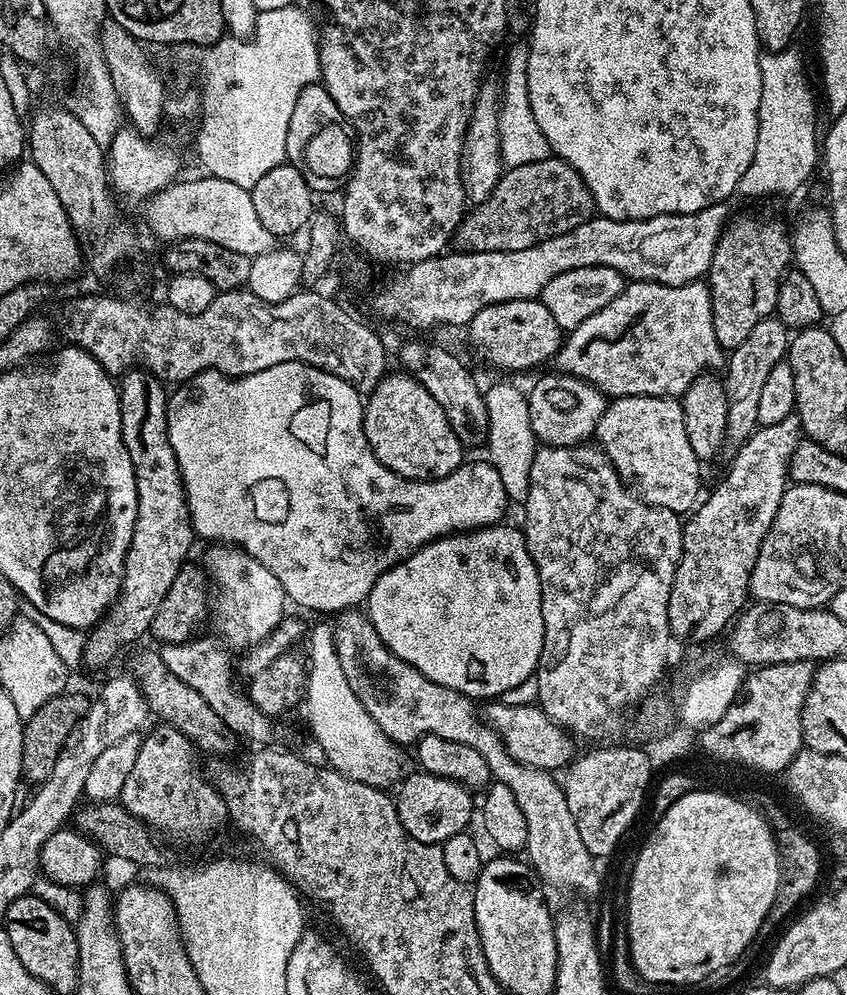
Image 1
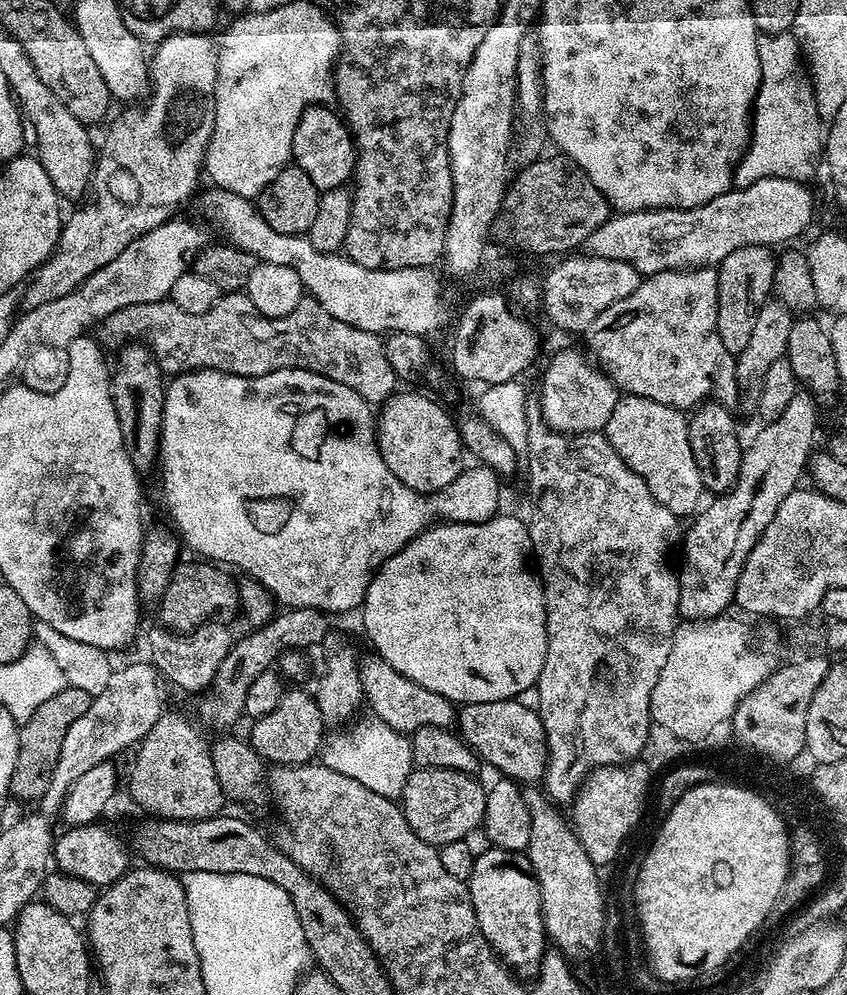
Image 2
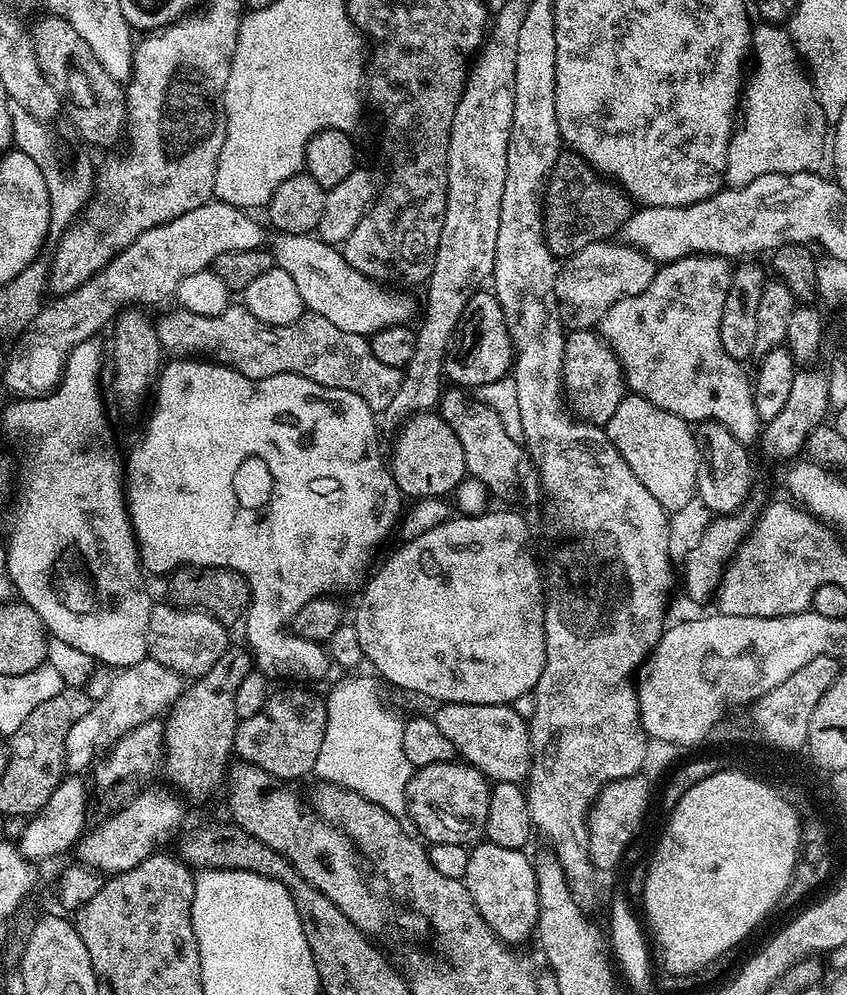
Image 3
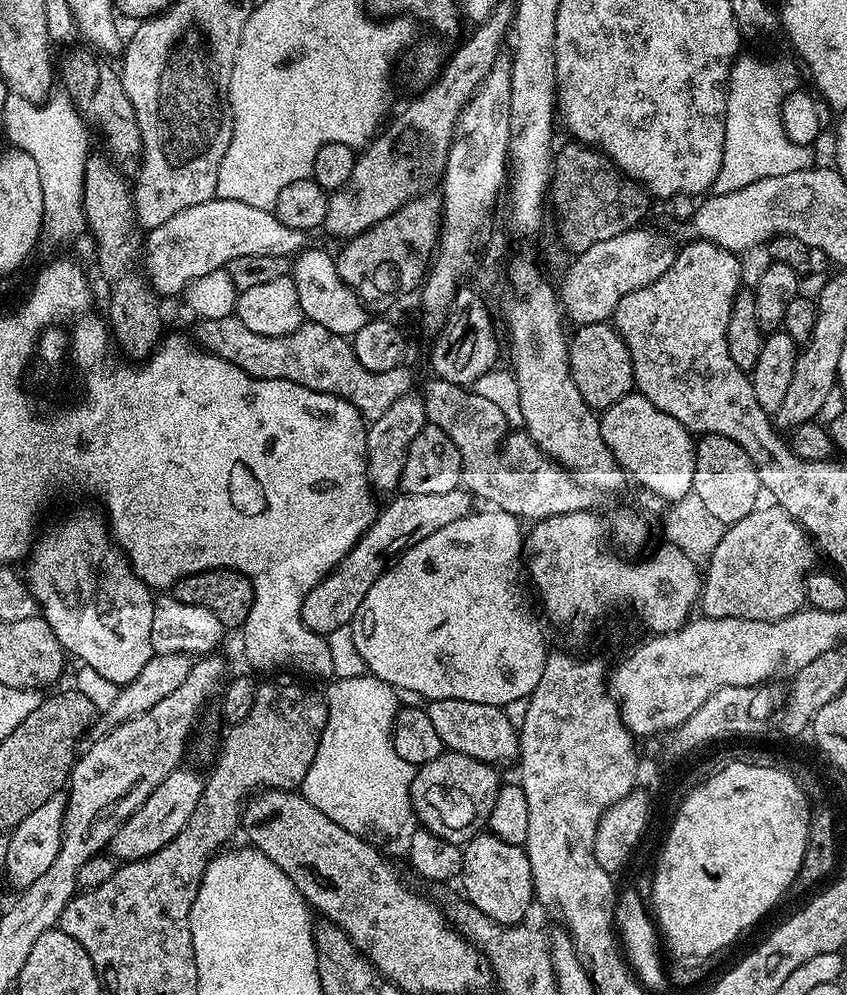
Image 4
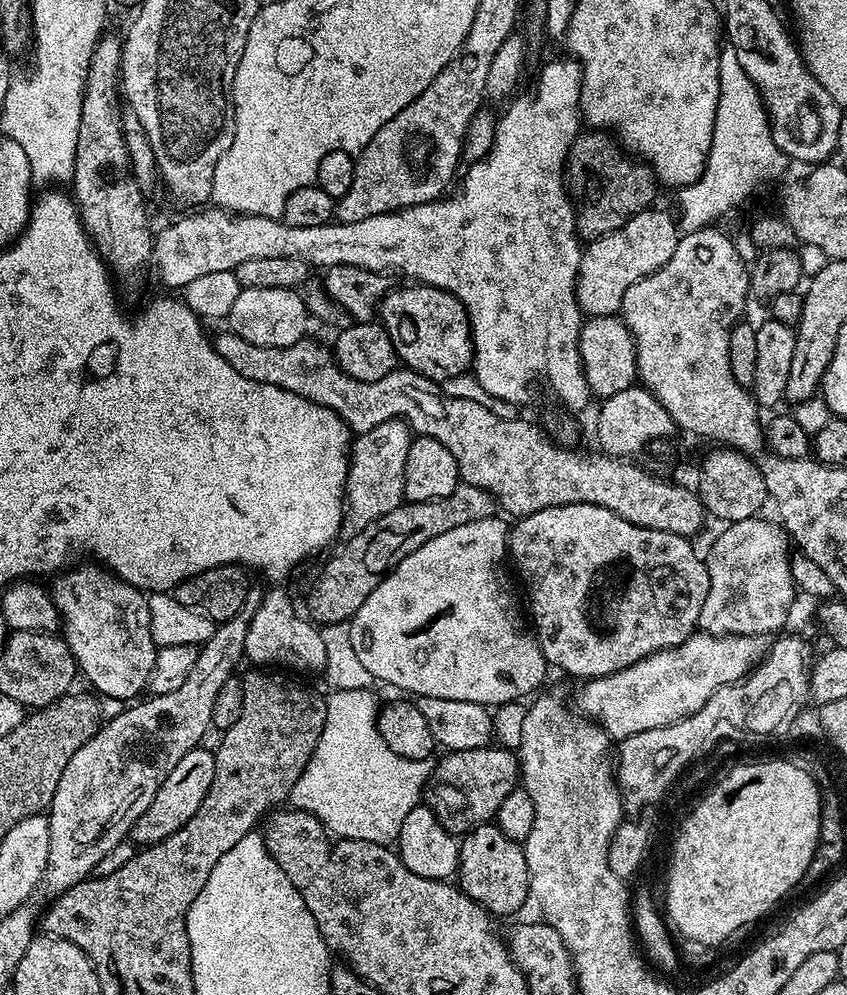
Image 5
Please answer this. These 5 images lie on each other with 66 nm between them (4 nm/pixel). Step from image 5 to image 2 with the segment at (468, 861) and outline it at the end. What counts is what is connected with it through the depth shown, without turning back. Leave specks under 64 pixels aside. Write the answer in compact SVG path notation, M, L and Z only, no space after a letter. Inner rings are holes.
M491 846L485 847L485 849L484 853L481 851L477 855L474 870L468 875L466 881L470 902L474 902L474 914L478 918L478 927L480 927L481 934L488 939L493 952L517 977L535 977L540 970L540 962L544 959L546 933L542 902L540 901L540 887L536 881L536 875L532 872L532 863L522 852L511 852Z

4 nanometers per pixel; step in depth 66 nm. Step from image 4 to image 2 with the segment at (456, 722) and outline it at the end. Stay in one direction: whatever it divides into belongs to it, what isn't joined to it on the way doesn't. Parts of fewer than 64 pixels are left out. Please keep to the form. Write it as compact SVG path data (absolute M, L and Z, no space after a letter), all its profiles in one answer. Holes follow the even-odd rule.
M518 699L498 702L474 702L463 705L458 712L458 734L475 750L477 757L492 768L497 768L501 777L517 782L536 782L543 777L548 765L548 743L540 713L522 706Z

